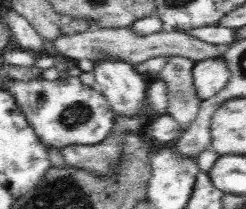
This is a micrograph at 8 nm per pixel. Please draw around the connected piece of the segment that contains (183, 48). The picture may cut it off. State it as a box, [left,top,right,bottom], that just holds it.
[45,26,228,66]

